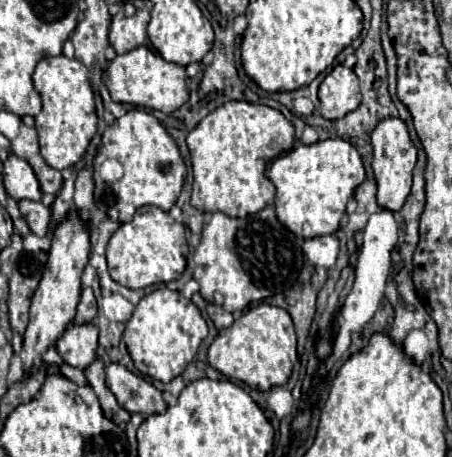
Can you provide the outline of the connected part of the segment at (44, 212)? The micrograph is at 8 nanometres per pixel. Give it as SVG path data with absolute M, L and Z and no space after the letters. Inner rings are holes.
M20 201L20 213L26 219L30 231L38 237L46 237L50 233L50 221L52 221L52 213L48 207L44 207L40 201Z

